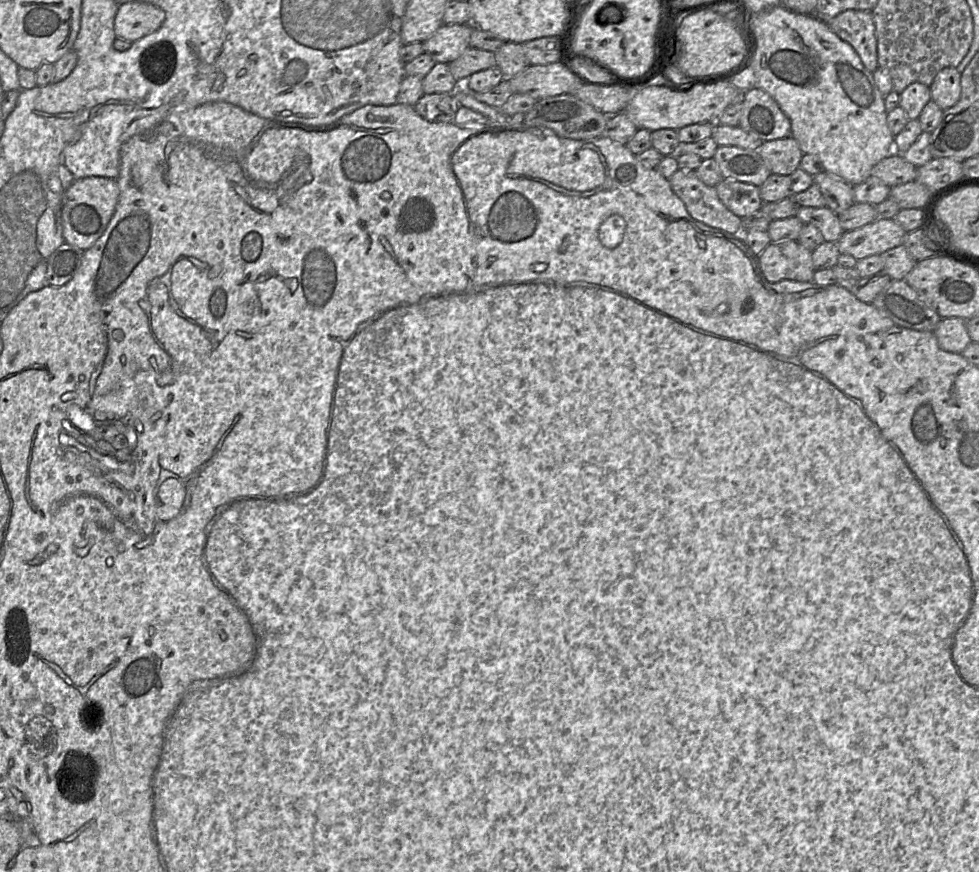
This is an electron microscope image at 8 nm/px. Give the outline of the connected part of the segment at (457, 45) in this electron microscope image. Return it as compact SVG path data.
M443 24L427 40L422 42L425 53L436 63L449 64L470 46L474 24Z

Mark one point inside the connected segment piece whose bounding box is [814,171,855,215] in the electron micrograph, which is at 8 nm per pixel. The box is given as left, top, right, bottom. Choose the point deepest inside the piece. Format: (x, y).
(838, 194)

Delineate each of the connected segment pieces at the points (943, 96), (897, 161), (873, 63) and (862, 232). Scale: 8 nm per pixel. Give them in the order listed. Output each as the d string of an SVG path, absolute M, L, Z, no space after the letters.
M954 67L940 70L929 86L931 99L942 109L954 106L961 94L961 74Z
M892 151L872 168L871 176L893 187L915 181L917 167L907 161L901 153Z
M846 10L825 23L838 37L854 48L867 70L874 72L878 68L872 11Z
M877 219L861 228L845 231L837 243L840 254L863 259L903 245L906 231L894 219Z

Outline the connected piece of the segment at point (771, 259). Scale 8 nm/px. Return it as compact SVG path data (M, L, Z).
M796 240L771 241L757 258L760 272L769 283L778 283L783 280L813 282L815 271L812 252Z

